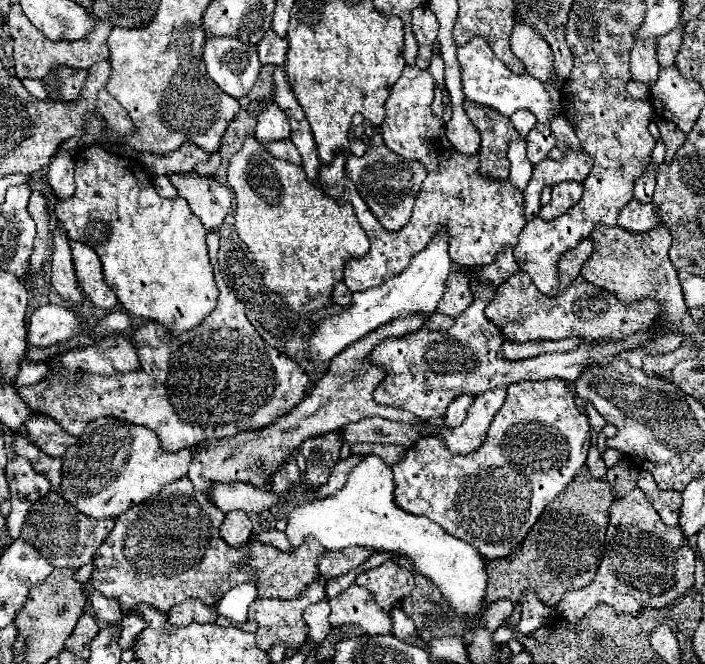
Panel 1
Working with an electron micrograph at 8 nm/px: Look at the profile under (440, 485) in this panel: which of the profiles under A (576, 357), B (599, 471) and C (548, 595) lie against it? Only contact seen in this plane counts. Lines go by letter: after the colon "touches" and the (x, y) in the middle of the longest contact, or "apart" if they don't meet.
A: touches (540, 380)
B: touches (587, 454)
C: touches (536, 520)

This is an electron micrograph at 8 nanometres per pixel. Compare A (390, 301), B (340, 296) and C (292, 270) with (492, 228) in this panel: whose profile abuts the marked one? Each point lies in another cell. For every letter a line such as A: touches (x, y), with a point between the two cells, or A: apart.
A: touches (412, 256)
B: touches (347, 286)
C: touches (357, 220)

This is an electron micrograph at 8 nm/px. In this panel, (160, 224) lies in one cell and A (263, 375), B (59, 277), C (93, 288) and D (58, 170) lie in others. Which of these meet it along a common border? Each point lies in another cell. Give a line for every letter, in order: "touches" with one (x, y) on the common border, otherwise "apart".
A: touches (193, 327)
B: touches (64, 228)
C: touches (101, 266)
D: touches (74, 179)

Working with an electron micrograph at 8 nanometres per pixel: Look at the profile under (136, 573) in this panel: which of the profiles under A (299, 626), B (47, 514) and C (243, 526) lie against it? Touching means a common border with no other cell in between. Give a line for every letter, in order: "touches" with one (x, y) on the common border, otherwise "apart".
A: touches (290, 598)
B: touches (103, 541)
C: touches (226, 542)

